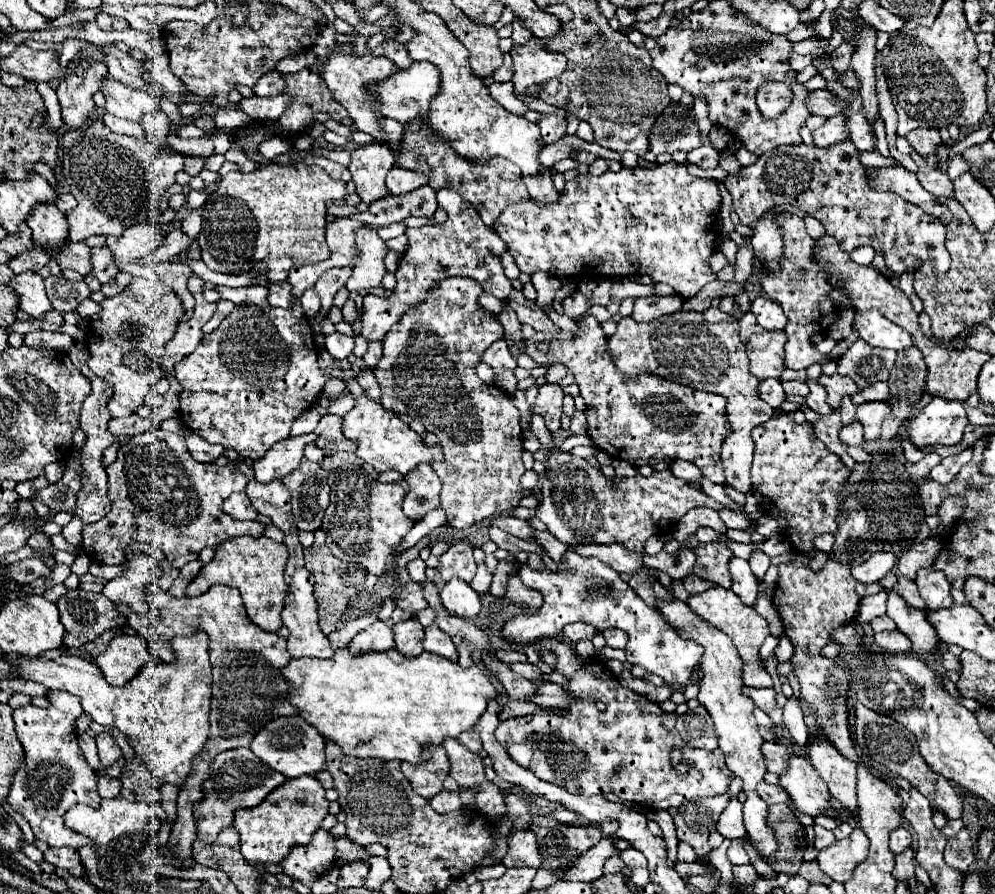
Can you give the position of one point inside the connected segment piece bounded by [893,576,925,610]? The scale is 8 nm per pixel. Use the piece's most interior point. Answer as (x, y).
(905, 588)

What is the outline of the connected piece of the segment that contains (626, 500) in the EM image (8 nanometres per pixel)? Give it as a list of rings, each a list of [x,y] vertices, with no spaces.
[[[553,450],[547,458],[547,470],[539,480],[541,484],[541,502],[537,506],[537,518],[547,526],[547,530],[561,540],[567,546],[579,546],[579,544],[623,544],[631,552],[643,552],[645,542],[655,536],[663,534],[669,526],[671,530],[675,524],[695,506],[709,506],[719,510],[721,504],[717,504],[711,496],[707,496],[701,488],[689,486],[685,480],[673,476],[671,470],[653,472],[653,476],[631,476],[631,478],[609,478],[603,476],[599,468],[591,466],[583,458],[573,458],[571,454],[563,454],[559,450]]]

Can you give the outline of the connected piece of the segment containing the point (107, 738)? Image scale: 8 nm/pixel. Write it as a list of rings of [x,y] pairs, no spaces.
[[[101,732],[95,736],[95,740],[97,740],[97,748],[99,748],[99,760],[103,766],[109,766],[121,758],[121,748],[115,742],[111,732]]]

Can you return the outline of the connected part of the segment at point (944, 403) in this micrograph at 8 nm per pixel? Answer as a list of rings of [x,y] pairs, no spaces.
[[[935,396],[913,416],[909,424],[909,436],[911,442],[919,448],[931,444],[953,446],[961,442],[967,424],[969,420],[961,402]]]

